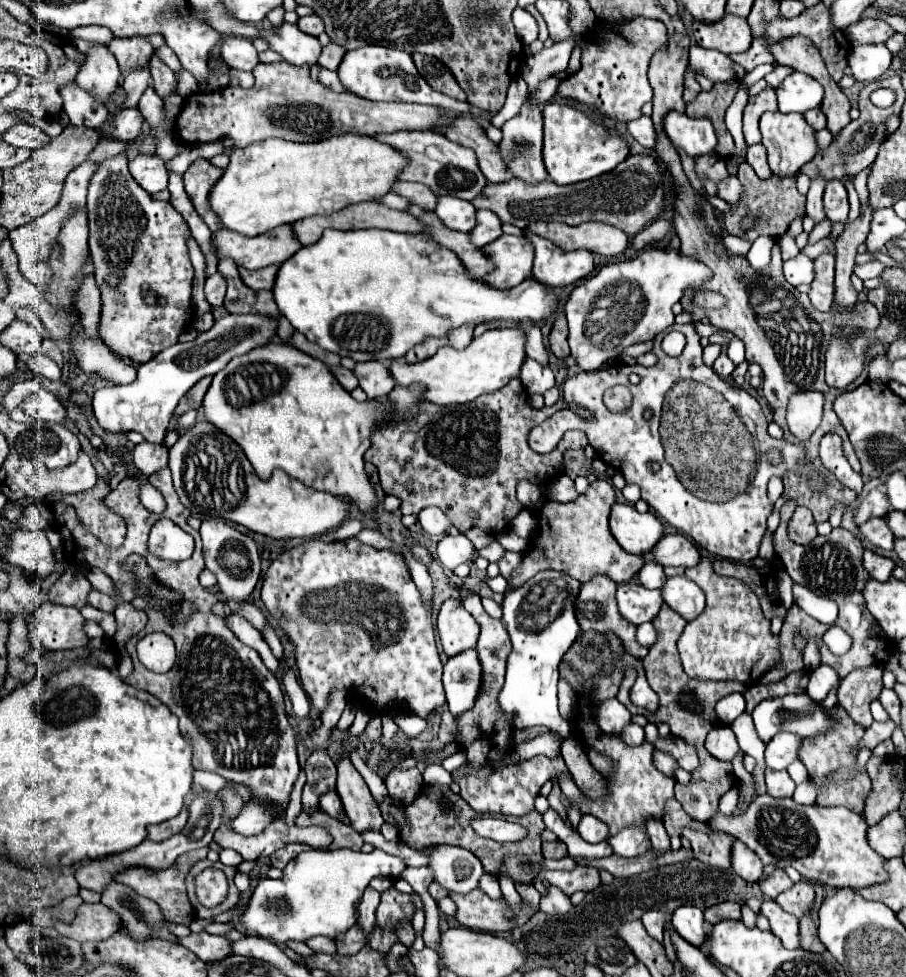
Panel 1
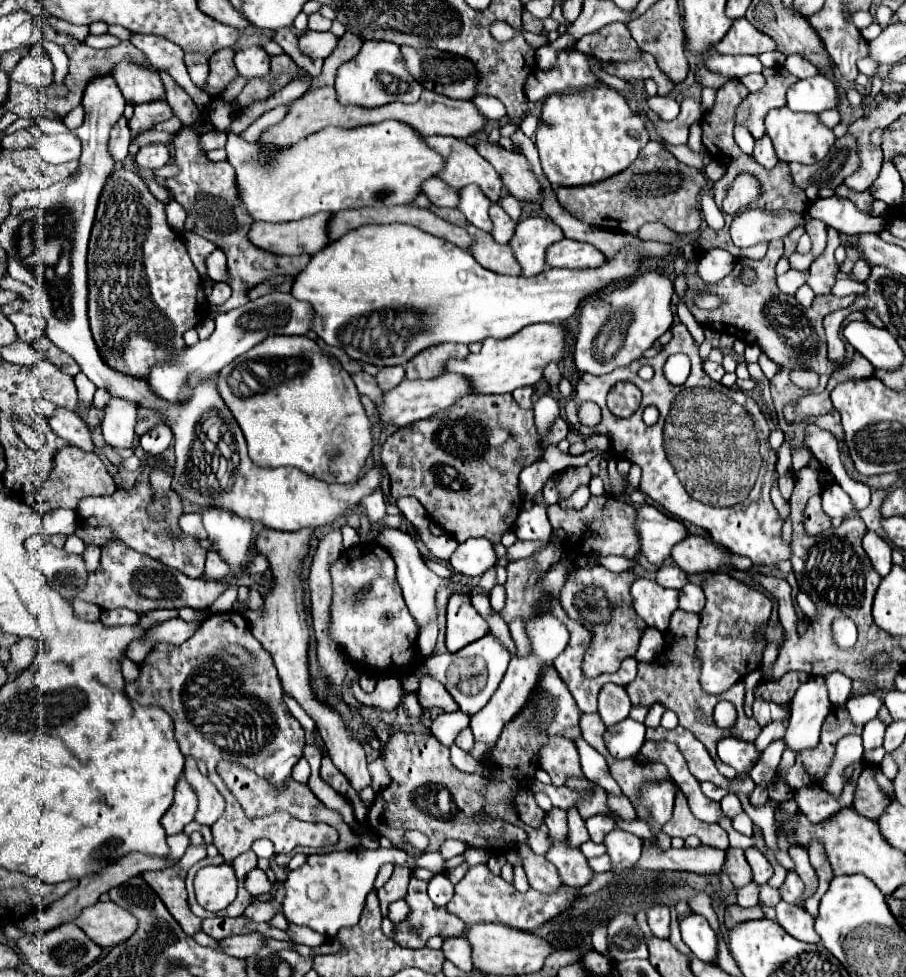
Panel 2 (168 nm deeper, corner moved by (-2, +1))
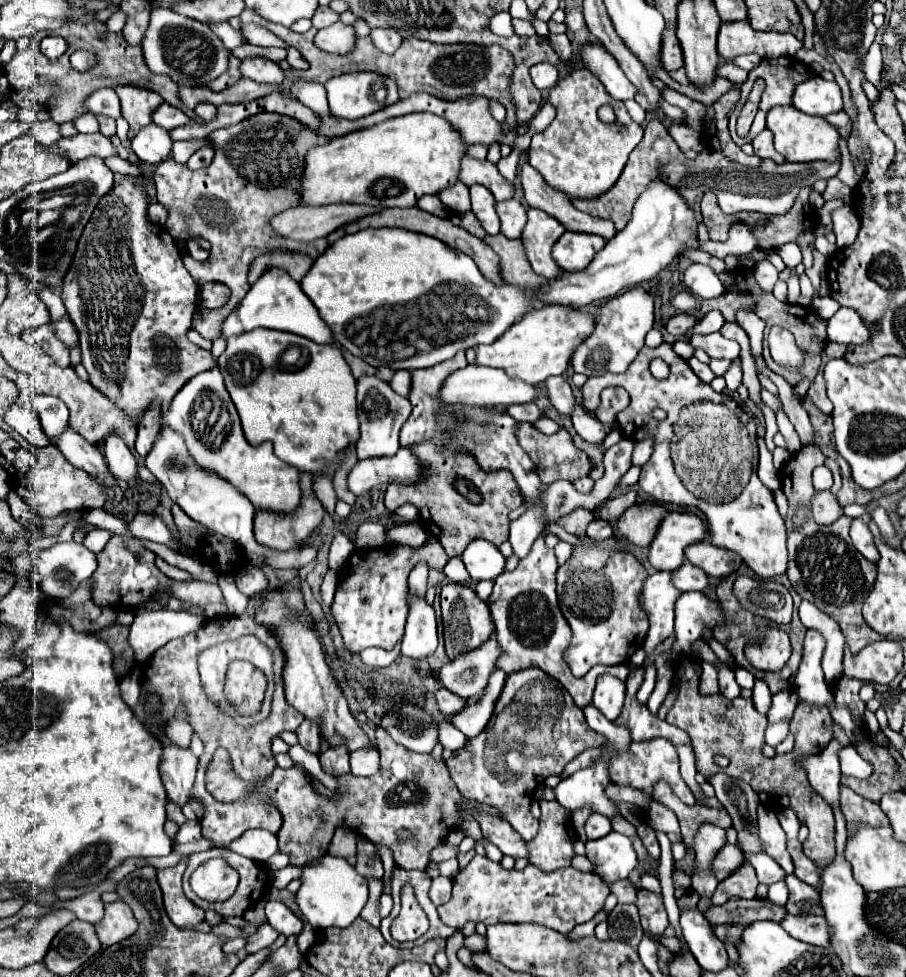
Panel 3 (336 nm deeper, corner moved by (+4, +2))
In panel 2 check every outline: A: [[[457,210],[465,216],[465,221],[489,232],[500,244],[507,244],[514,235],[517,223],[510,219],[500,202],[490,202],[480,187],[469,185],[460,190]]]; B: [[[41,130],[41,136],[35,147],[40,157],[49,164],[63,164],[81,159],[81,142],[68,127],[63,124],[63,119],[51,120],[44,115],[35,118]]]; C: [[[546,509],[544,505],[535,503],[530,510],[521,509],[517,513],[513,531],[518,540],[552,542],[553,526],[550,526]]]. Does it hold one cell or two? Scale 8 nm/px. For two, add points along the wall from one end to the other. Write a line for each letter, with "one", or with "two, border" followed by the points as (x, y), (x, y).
A: two, border (492, 202), (488, 209), (491, 222), (490, 232)
B: two, border (41, 133), (55, 133), (68, 133)
C: one

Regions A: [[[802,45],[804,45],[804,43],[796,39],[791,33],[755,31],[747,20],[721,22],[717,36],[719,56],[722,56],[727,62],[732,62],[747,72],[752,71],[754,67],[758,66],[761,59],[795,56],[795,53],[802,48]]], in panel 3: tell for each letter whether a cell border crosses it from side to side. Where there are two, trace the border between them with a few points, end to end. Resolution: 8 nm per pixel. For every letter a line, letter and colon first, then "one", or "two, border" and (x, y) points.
A: two, border (761, 58), (755, 53), (747, 53), (738, 55), (730, 61)

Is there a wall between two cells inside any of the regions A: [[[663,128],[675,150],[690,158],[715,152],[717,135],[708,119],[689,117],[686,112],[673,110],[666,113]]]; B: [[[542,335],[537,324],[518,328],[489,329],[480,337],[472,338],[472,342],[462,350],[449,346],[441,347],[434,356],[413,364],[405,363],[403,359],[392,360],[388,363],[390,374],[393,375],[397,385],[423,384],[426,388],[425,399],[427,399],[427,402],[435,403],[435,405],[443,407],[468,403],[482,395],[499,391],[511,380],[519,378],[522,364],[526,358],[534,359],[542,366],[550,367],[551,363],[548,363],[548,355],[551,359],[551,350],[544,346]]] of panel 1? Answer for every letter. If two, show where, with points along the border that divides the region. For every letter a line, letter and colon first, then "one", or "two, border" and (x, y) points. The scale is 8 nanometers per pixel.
A: one
B: two, border (525, 327), (525, 350), (527, 357)

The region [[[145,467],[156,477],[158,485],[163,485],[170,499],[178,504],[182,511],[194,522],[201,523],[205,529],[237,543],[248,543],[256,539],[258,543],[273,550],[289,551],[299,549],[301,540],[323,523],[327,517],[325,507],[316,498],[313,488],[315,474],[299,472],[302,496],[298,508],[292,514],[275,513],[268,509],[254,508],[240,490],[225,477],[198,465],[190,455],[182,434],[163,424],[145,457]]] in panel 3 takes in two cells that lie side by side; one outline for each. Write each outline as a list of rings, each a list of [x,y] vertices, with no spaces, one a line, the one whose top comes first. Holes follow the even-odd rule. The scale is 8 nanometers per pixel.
[[[163,424],[145,457],[145,467],[156,477],[158,485],[163,485],[170,499],[178,504],[182,511],[194,522],[201,523],[205,529],[237,543],[248,543],[255,538],[253,532],[256,508],[240,490],[225,477],[198,465],[190,455],[182,434]]]
[[[299,472],[299,484],[301,486],[302,496],[298,508],[292,514],[275,513],[275,511],[269,511],[268,509],[256,508],[253,532],[258,543],[280,552],[296,550],[300,548],[301,540],[308,537],[317,525],[323,523],[327,515],[325,507],[322,506],[323,504],[316,498],[312,490],[315,477],[315,474],[312,473]]]

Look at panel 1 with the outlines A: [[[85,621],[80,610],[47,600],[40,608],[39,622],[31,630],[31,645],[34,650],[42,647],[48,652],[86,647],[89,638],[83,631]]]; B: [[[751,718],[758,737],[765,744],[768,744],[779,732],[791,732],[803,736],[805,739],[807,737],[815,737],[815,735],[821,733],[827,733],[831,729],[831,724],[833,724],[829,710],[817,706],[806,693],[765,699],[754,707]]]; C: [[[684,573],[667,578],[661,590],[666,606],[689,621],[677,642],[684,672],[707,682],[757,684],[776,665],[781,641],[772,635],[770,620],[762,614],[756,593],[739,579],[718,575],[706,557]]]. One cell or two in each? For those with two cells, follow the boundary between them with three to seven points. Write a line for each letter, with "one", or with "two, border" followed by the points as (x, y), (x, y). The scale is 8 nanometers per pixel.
A: one
B: one
C: two, border (685, 573), (704, 595), (704, 607), (689, 621)

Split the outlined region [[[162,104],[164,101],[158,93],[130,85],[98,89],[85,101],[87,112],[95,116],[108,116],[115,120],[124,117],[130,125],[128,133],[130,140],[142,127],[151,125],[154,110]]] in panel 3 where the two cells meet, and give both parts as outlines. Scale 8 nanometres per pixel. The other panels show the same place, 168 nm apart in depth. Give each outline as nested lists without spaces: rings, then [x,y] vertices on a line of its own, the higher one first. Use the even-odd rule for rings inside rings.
[[[130,85],[118,86],[115,91],[120,98],[121,117],[130,125],[128,138],[132,140],[142,127],[151,125],[154,110],[164,101],[158,93]]]
[[[104,87],[91,93],[85,101],[87,112],[95,116],[108,116],[117,120],[121,117],[121,104],[115,88]]]

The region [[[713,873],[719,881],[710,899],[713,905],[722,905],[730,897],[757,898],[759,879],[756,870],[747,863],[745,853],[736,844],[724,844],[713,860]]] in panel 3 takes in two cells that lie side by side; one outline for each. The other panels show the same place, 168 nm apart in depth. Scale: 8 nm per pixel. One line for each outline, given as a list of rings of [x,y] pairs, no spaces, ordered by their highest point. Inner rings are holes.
[[[724,844],[713,860],[713,873],[718,881],[722,881],[746,863],[745,853],[740,851],[736,844]]]
[[[746,863],[731,873],[727,879],[719,881],[710,901],[713,905],[722,905],[728,902],[730,897],[746,900],[755,899],[757,898],[758,885],[759,879],[756,870],[750,863]]]

